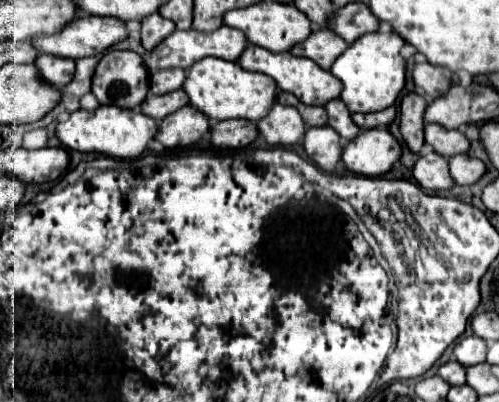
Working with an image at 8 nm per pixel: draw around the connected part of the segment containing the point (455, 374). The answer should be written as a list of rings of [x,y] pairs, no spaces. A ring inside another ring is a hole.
[[[445,362],[443,366],[439,366],[437,374],[449,382],[451,386],[461,386],[465,384],[465,368],[459,362]]]

